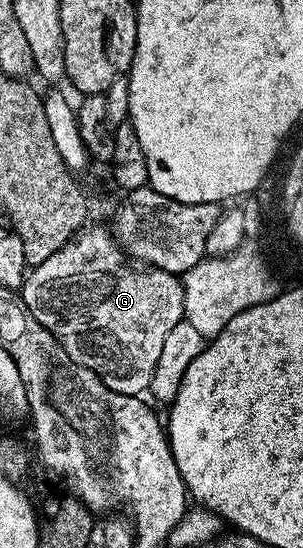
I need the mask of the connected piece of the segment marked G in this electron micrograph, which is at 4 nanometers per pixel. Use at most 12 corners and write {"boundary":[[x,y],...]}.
{"boundary":[[108,228],[28,270],[21,303],[110,391],[142,396],[183,280]]}

